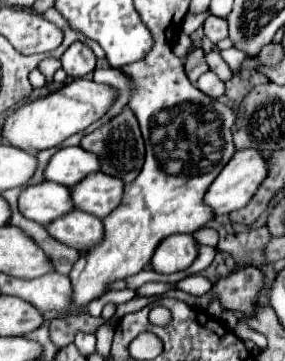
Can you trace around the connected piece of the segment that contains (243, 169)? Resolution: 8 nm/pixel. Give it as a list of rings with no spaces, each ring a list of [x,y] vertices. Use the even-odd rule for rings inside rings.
[[[236,151],[226,169],[222,169],[208,187],[204,203],[214,211],[214,215],[228,215],[242,209],[250,201],[250,195],[256,193],[260,181],[264,181],[268,173],[266,167],[266,159],[258,151]]]

